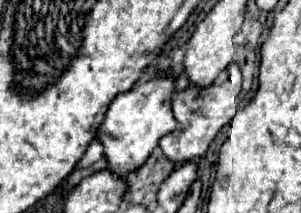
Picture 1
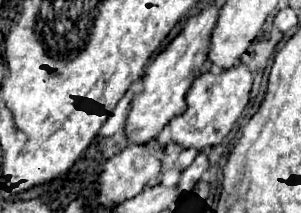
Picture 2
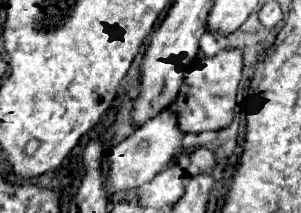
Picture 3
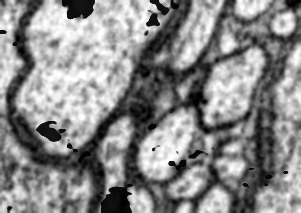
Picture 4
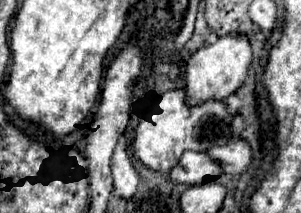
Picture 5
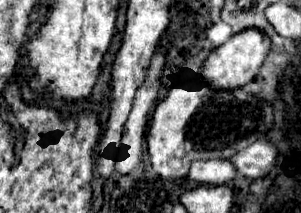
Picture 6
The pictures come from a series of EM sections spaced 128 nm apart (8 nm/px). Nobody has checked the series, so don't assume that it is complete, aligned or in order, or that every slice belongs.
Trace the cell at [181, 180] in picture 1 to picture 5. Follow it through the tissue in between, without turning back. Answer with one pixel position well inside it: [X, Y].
[236, 158]

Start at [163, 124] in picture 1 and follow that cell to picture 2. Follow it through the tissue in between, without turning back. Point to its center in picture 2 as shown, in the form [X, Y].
[163, 98]

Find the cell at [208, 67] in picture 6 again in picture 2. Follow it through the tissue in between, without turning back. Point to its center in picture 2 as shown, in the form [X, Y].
[214, 102]

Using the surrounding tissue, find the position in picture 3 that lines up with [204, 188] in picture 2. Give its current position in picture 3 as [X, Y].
[197, 183]

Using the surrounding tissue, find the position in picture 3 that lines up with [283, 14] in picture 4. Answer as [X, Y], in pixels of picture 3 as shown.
[271, 7]

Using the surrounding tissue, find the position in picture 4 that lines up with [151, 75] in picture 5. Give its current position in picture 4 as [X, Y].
[176, 80]

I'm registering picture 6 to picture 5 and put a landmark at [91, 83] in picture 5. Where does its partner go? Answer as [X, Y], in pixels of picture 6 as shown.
[94, 83]

